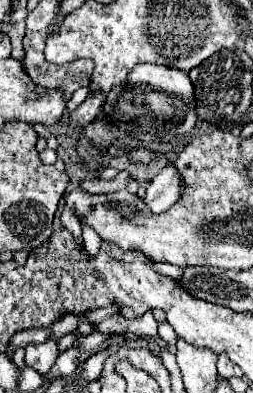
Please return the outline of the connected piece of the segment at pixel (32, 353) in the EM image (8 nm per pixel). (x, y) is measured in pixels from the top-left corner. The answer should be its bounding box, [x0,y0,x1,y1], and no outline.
[25,337,59,375]

